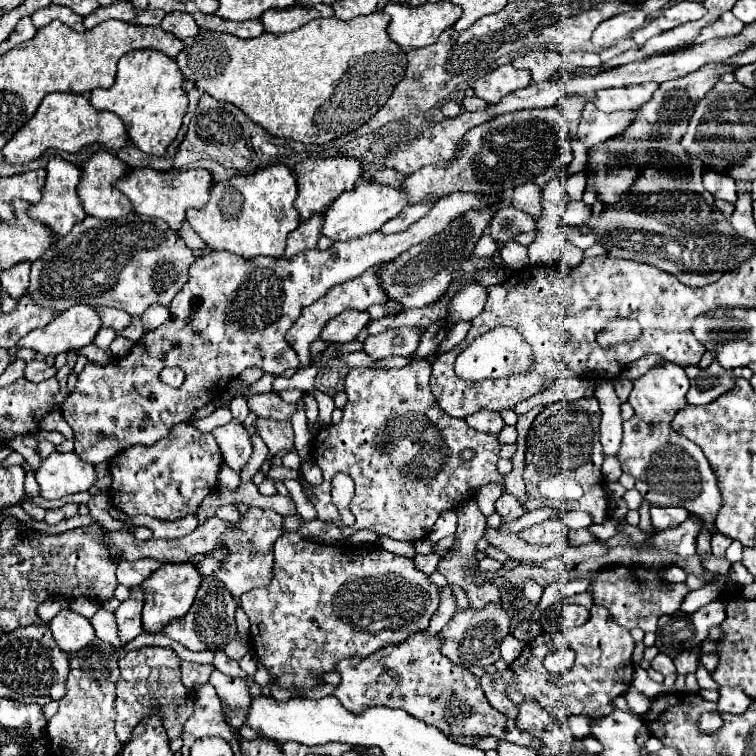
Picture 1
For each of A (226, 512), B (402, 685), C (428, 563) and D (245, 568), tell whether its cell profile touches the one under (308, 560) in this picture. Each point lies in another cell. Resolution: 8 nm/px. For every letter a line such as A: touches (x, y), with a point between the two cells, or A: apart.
A: apart
B: touches (378, 650)
C: touches (419, 569)
D: touches (272, 571)

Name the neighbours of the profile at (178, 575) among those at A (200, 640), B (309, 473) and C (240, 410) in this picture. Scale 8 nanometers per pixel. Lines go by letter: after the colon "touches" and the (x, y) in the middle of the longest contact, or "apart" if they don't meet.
A: touches (188, 609)
B: apart
C: apart

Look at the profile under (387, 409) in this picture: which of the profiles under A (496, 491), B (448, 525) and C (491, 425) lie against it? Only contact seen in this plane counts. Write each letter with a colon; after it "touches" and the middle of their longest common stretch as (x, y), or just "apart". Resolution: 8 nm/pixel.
A: touches (486, 483)
B: touches (437, 519)
C: touches (479, 431)

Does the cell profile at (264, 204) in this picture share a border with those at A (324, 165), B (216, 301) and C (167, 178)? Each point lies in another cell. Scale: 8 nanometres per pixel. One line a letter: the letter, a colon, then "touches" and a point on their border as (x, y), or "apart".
A: touches (297, 195)
B: touches (246, 257)
C: touches (199, 207)

